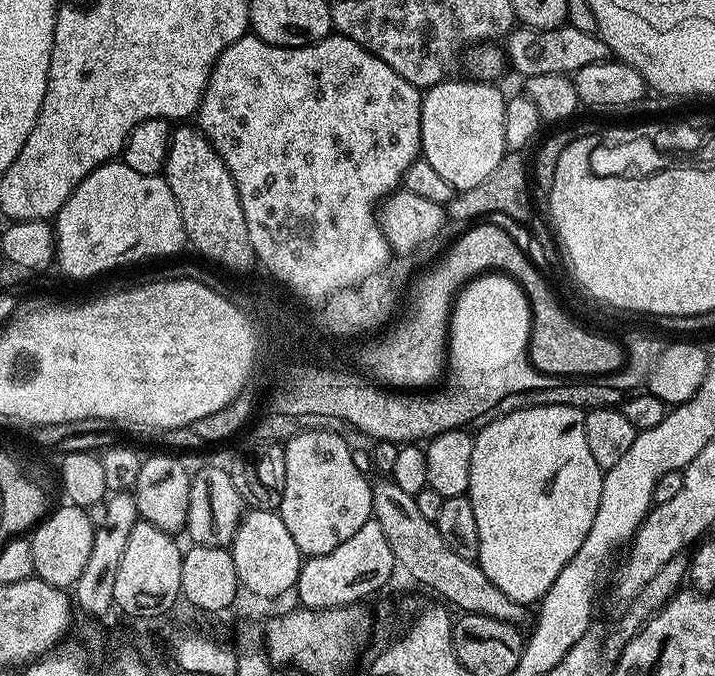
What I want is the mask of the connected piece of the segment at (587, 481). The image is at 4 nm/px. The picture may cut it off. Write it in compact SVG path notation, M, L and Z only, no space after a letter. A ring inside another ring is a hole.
M536 405L533 408L518 409L517 412L500 416L496 421L490 422L486 427L475 433L470 454L470 482L468 483L467 497L470 506L474 506L474 518L478 521L478 542L480 543L480 568L498 586L498 590L509 601L525 600L526 603L535 605L541 601L554 585L562 568L570 562L570 558L578 553L578 548L586 539L586 534L593 525L594 516L598 511L599 499L602 493L605 469L594 462L594 454L590 454L590 442L586 442L584 429L585 413L572 405Z

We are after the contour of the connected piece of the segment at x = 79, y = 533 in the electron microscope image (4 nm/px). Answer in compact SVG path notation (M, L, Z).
M65 503L63 507L56 513L53 511L45 515L31 533L30 543L34 554L33 573L50 586L68 590L78 582L78 578L82 578L82 570L86 570L96 529L93 528L85 509L70 503Z

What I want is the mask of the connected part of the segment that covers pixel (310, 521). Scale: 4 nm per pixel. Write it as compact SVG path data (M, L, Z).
M306 431L290 438L283 445L286 462L286 482L282 490L282 502L278 509L294 546L298 546L301 557L325 556L330 550L338 550L346 538L358 534L366 521L373 519L372 484L369 477L354 466L352 448L343 435L329 431Z

